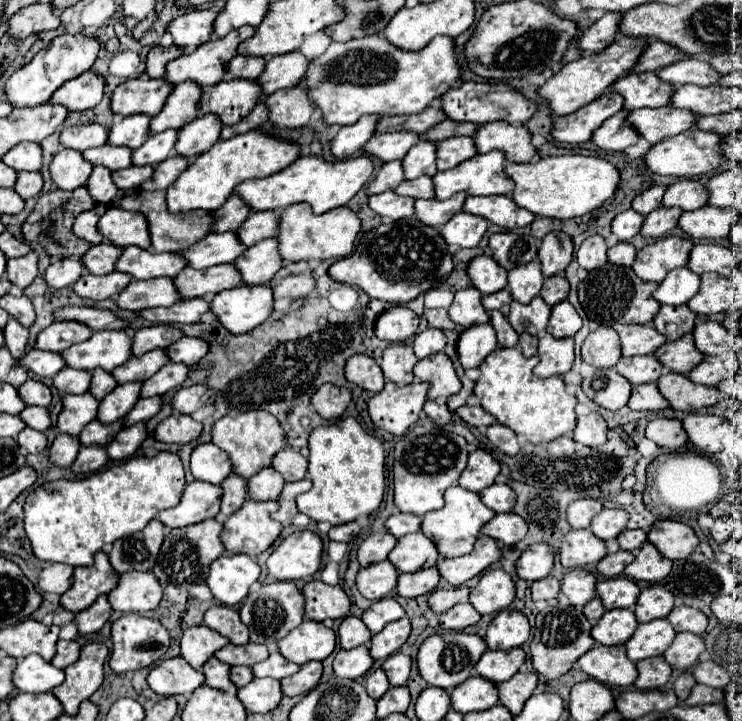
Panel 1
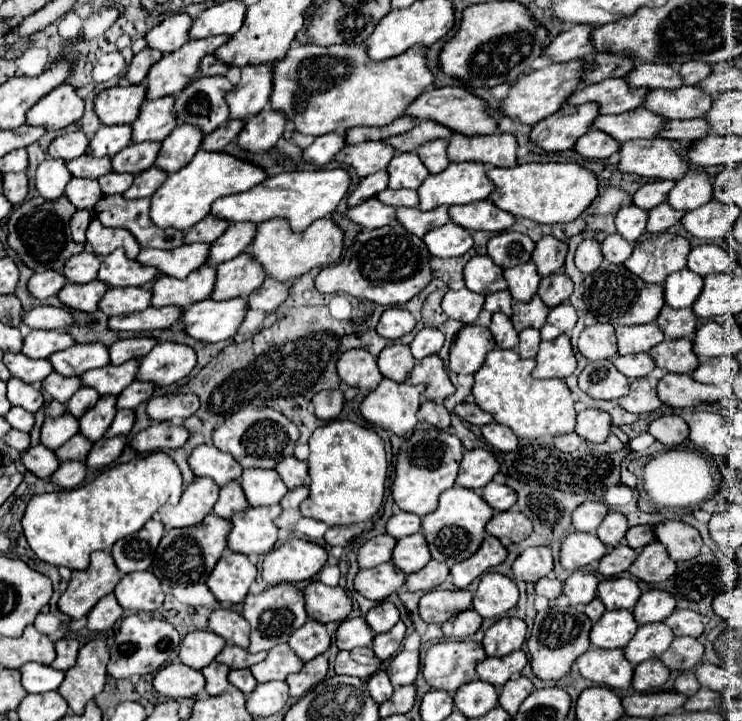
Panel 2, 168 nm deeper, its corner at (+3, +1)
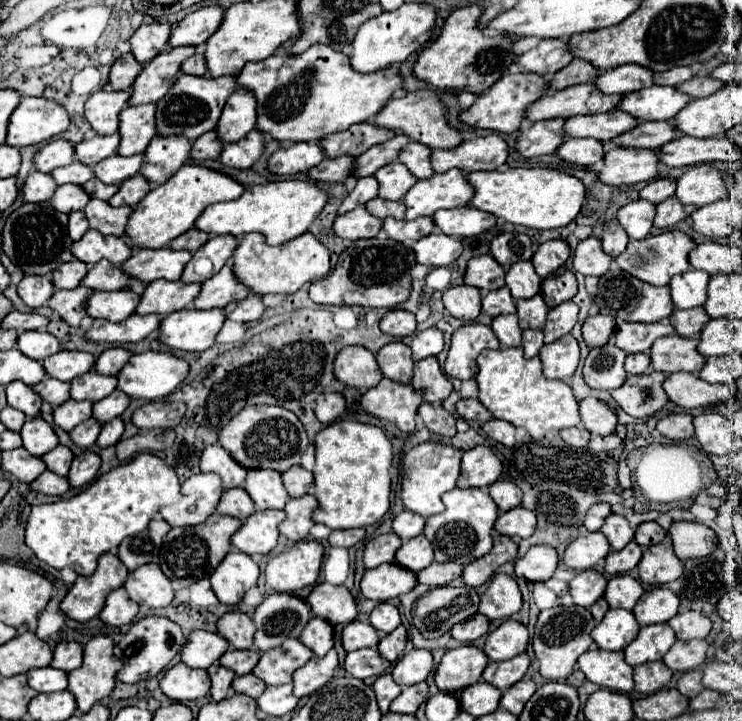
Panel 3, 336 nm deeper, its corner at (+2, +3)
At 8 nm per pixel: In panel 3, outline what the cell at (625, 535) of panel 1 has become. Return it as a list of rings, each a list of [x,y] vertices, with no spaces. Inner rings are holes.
[[[655,521],[641,523],[641,525],[635,529],[635,541],[637,541],[641,547],[657,545],[657,543],[661,543],[665,537],[667,537],[667,531],[661,529]]]

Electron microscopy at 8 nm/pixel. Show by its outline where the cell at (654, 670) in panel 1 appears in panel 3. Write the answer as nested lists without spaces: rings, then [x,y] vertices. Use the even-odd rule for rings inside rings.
[[[653,661],[653,663],[643,663],[635,667],[635,691],[643,695],[651,695],[659,689],[663,689],[673,671],[663,663],[663,661]]]

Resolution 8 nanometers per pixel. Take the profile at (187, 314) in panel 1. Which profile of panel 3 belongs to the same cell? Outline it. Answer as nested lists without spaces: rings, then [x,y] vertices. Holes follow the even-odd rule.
[[[133,313],[121,323],[95,319],[93,327],[87,331],[87,339],[95,343],[135,343],[157,331],[157,325],[161,325],[161,317],[157,317],[155,313]]]

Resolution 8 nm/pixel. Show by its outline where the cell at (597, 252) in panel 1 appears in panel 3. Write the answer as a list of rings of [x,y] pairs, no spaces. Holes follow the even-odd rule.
[[[595,237],[583,239],[577,245],[575,255],[573,255],[573,267],[581,275],[599,277],[605,271],[609,271],[609,263],[611,263],[611,257],[601,249],[601,241]]]

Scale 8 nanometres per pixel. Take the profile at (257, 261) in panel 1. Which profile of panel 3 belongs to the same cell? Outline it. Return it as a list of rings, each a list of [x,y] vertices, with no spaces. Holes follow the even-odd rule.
[[[227,263],[219,273],[215,273],[209,281],[203,283],[201,293],[195,299],[195,307],[225,307],[231,301],[243,301],[247,295],[249,289],[245,289],[245,285],[237,285],[237,277],[233,277],[233,265]]]

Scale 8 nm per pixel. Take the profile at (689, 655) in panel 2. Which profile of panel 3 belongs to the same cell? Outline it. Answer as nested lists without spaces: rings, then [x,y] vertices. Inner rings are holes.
[[[677,639],[673,643],[673,647],[665,653],[663,663],[671,669],[671,671],[691,671],[697,669],[707,655],[709,643],[705,639],[691,639],[691,641],[681,641]]]

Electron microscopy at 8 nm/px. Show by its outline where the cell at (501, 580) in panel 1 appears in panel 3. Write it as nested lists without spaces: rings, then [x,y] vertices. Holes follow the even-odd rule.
[[[493,575],[487,591],[481,595],[479,613],[487,619],[507,619],[521,609],[521,591],[509,575]]]

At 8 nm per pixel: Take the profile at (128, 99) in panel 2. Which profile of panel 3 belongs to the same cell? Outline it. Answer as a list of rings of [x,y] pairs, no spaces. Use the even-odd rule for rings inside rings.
[[[103,89],[93,93],[85,103],[85,119],[99,135],[119,131],[119,113],[129,105],[131,91]]]

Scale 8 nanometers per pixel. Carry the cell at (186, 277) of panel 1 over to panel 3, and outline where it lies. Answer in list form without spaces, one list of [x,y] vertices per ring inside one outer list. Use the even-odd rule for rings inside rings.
[[[151,281],[141,297],[137,313],[157,313],[161,317],[189,307],[201,291],[201,283],[185,283],[185,281]]]

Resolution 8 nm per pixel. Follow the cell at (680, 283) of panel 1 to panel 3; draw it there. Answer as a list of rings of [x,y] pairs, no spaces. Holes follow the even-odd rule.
[[[689,269],[671,279],[671,299],[677,309],[699,307],[707,299],[707,281],[709,275],[705,271]]]

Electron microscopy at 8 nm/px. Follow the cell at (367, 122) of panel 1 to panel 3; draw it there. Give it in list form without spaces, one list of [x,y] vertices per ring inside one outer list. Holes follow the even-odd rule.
[[[299,141],[293,147],[281,147],[269,159],[269,171],[277,175],[305,173],[323,161],[325,153],[319,141]]]

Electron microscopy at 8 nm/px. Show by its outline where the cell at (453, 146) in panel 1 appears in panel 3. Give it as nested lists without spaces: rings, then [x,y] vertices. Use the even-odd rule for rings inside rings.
[[[411,141],[399,155],[401,163],[409,167],[409,171],[417,179],[427,179],[435,171],[431,167],[431,149],[425,149],[425,145],[417,145],[417,141]]]

